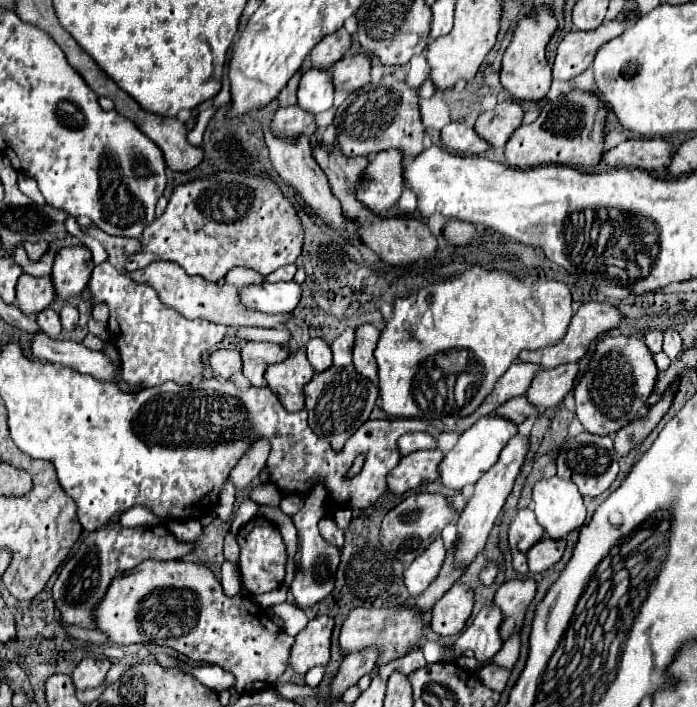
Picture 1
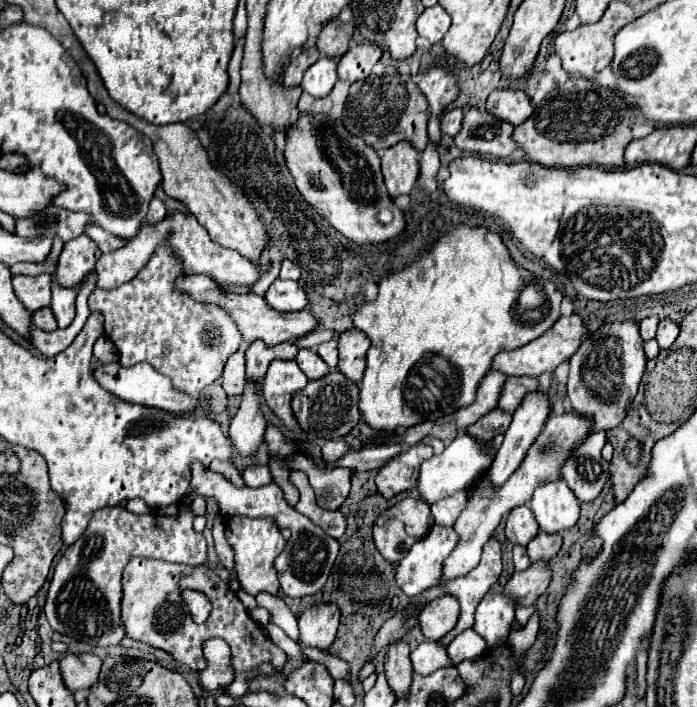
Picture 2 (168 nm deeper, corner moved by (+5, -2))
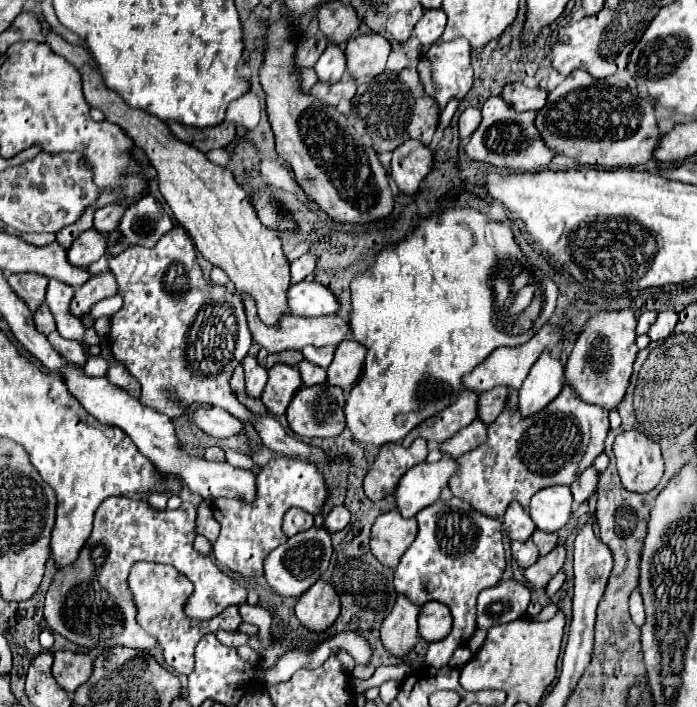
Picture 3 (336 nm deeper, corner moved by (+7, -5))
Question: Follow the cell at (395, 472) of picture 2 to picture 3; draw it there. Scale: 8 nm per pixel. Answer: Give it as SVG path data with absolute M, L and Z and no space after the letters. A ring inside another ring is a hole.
M420 437L410 447L402 447L400 443L382 445L372 465L372 471L368 471L364 479L364 491L368 499L380 501L386 495L392 495L402 475L410 467L426 461L426 455L428 455L428 445Z

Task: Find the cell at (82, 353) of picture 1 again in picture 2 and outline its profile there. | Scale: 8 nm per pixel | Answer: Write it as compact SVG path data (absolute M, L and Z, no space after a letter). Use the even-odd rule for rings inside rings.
M118 362L112 364L96 364L96 372L94 378L98 380L100 386L104 386L104 390L112 392L114 396L118 396L120 400L132 402L132 404L144 404L148 408L160 408L162 412L172 412L174 416L182 416L182 414L194 414L198 408L198 400L188 396L186 392L180 392L172 386L172 380L168 380L168 376L156 372L150 364L136 364L132 368L124 368Z

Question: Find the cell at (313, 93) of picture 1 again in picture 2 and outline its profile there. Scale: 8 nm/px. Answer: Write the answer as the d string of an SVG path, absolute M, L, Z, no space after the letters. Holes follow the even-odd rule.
M322 56L316 64L312 64L306 72L304 72L304 80L302 80L302 90L322 98L328 96L330 90L334 88L338 76L336 76L336 58L328 58Z

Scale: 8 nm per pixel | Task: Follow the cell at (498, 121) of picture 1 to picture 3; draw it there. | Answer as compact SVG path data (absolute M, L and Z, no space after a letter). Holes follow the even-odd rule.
M510 83L502 89L500 97L512 105L518 113L524 113L524 111L538 111L544 107L546 103L546 91L540 89L540 87L526 87L524 83Z

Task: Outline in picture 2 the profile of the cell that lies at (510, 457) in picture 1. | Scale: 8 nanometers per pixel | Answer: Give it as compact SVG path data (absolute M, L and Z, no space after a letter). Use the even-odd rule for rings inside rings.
M542 390L530 392L530 394L520 402L520 406L518 406L516 412L512 414L512 422L510 422L506 434L504 434L504 442L502 442L500 450L496 452L496 458L494 458L494 462L492 462L490 470L488 470L488 478L492 480L492 484L494 484L496 488L498 488L500 484L504 484L504 482L510 478L510 474L520 466L520 462L524 460L524 456L526 456L526 452L528 452L528 446L530 446L530 444L534 442L534 438L538 436L538 432L540 432L540 428L544 426L548 414L550 414L550 396L548 396L548 392L542 392Z

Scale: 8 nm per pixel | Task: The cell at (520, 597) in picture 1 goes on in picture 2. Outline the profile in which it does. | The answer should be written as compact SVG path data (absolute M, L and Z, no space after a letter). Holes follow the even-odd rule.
M544 560L530 564L524 572L514 572L506 584L506 592L516 598L518 604L530 606L548 588L552 580L552 570Z

